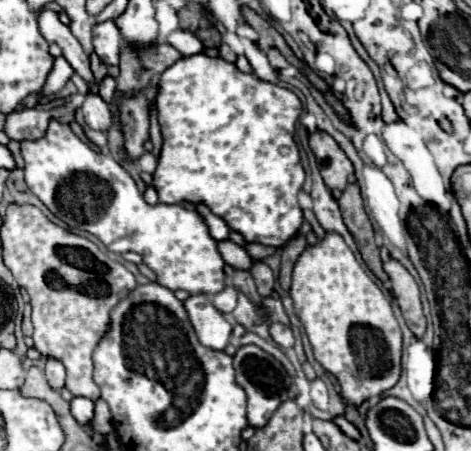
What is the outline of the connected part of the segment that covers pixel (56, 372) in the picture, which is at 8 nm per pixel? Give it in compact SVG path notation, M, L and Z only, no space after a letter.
M46 360L46 378L48 378L48 384L54 388L54 390L60 390L64 388L64 378L66 378L66 370L64 366L58 362L58 360Z

